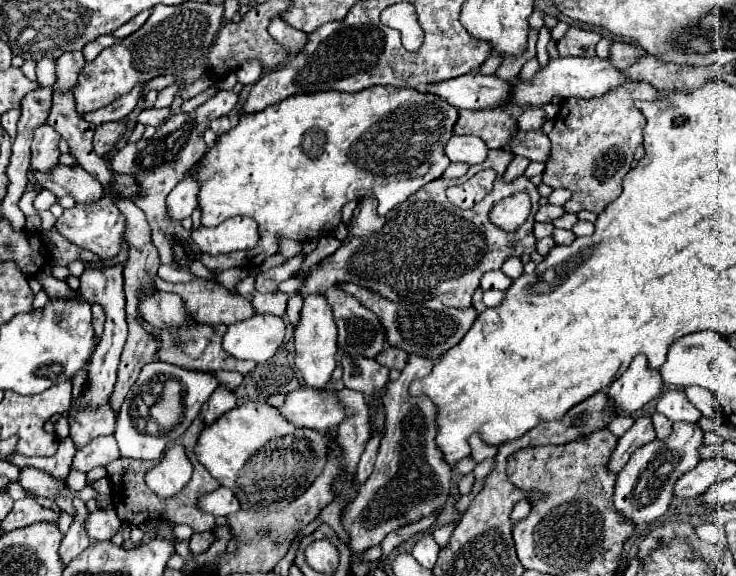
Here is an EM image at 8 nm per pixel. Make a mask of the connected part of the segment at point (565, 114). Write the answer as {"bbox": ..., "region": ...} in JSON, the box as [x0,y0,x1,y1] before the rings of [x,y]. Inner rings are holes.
{"bbox":[542,81,658,215],"region":[[[627,81],[623,86],[627,87],[592,101],[570,97],[560,103],[554,129],[548,135],[552,141],[552,155],[546,163],[542,183],[550,185],[552,189],[564,187],[572,191],[572,197],[564,205],[568,213],[588,209],[598,215],[622,193],[622,179],[630,171],[634,151],[642,143],[646,125],[646,117],[634,107],[633,100],[658,97],[656,88],[645,81]]]}

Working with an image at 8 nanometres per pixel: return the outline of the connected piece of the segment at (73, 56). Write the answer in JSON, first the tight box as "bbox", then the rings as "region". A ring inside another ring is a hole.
{"bbox":[54,53,84,93],"region":[[[64,53],[56,59],[56,83],[54,91],[68,93],[74,89],[80,69],[84,67],[84,55],[82,53]]]}

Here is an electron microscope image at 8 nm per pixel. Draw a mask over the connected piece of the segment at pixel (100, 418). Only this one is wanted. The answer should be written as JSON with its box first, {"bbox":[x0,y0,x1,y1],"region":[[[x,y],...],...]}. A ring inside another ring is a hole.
{"bbox":[70,403,114,445],"region":[[[72,403],[70,409],[70,437],[78,445],[86,445],[94,437],[100,437],[104,433],[110,433],[114,427],[114,413],[110,405],[102,405],[100,409],[80,409],[76,403]]]}

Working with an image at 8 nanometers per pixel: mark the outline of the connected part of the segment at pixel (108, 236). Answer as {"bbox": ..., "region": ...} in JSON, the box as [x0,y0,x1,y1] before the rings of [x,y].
{"bbox":[58,187,124,259],"region":[[[104,187],[104,201],[96,201],[98,205],[74,205],[72,209],[66,209],[62,217],[58,219],[58,233],[66,237],[70,243],[76,243],[82,249],[90,249],[102,259],[112,259],[118,255],[124,233],[124,217],[110,201],[110,189]]]}

